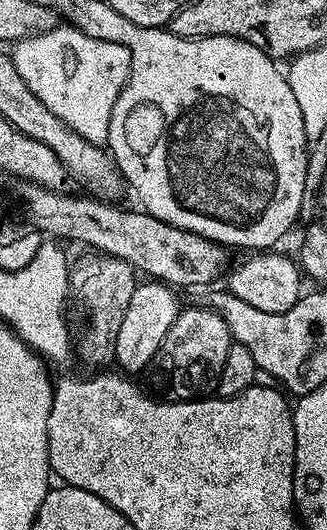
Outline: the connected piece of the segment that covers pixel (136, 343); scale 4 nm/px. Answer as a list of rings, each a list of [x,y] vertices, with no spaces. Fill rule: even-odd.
[[[143,280],[136,285],[133,296],[129,299],[129,309],[121,320],[121,328],[117,328],[115,362],[120,371],[135,376],[138,370],[146,371],[154,363],[161,348],[161,340],[165,340],[169,328],[173,328],[173,320],[177,320],[181,309],[175,294],[178,293],[165,282]]]

